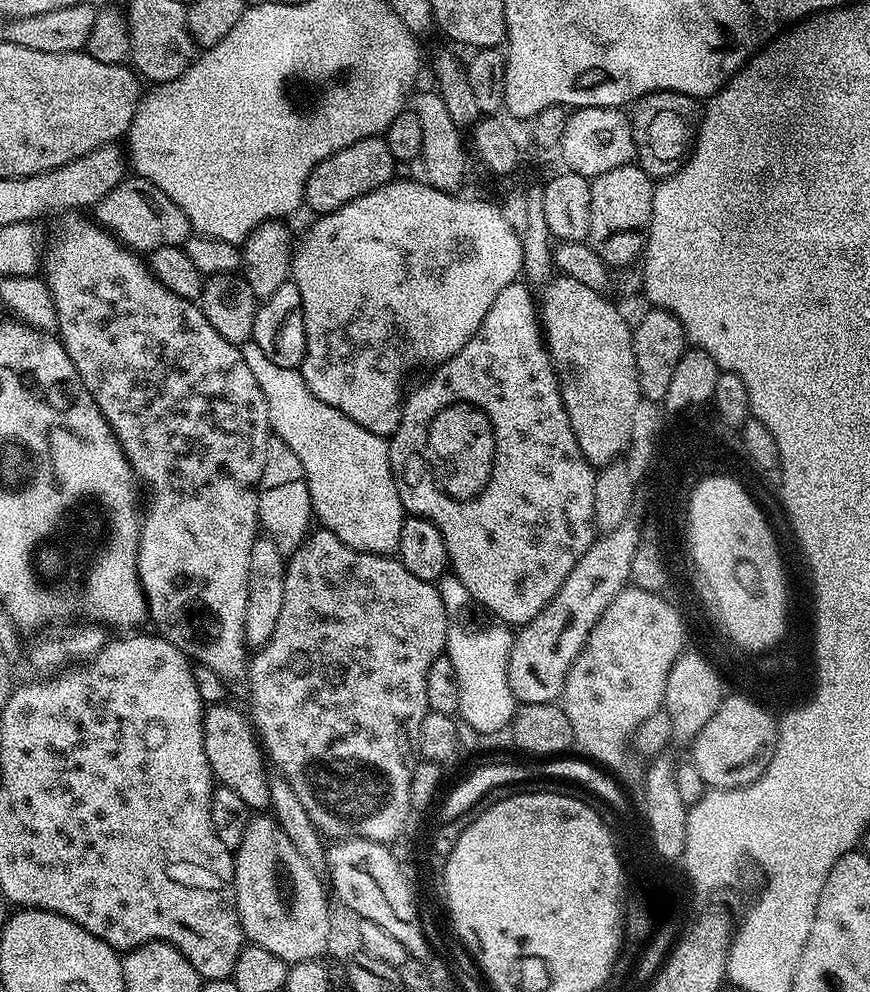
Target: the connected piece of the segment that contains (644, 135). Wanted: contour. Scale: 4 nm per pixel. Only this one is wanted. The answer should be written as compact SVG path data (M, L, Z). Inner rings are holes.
M647 92L630 108L636 160L640 168L653 181L659 182L673 176L692 151L696 129L702 115L697 97L677 92Z

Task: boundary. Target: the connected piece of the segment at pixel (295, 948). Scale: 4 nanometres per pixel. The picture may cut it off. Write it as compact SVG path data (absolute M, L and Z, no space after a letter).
M271 814L253 815L252 821L248 823L246 838L242 838L242 846L238 846L238 850L234 853L234 859L236 862L236 909L240 915L240 925L244 931L245 941L248 944L262 946L262 950L270 950L270 954L278 954L278 958L282 958L289 965L297 964L303 960L321 959L325 955L323 952L328 948L328 939L332 936L332 920L328 917L329 893L326 888L326 893L324 893L324 888L320 885L319 878L316 877L317 869L308 864L306 858L302 858L302 854L298 854L298 850L294 850L294 842L290 842L290 838L286 838L286 830L282 830L282 826L276 821L275 816Z

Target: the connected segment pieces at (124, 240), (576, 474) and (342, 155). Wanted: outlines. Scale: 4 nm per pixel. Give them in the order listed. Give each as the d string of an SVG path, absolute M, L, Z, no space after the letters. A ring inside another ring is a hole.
M132 174L111 188L94 206L95 223L111 232L125 248L137 254L147 254L162 246L181 247L193 235L192 224L154 182Z
M517 282L501 290L498 294L498 299L494 302L494 304L520 304L520 336L516 336L516 344L512 344L512 340L508 340L508 336L504 336L504 332L500 332L500 320L496 320L496 324L492 324L492 320L482 318L482 326L478 326L474 338L470 338L470 342L466 342L466 346L462 346L462 350L458 350L458 354L454 354L454 358L450 358L442 365L433 367L431 369L432 377L430 377L421 388L416 388L413 392L411 389L411 391L407 393L398 430L393 432L388 440L390 466L394 474L394 482L398 486L398 498L402 502L405 513L413 516L421 516L430 522L434 522L434 526L438 526L440 537L446 542L451 575L457 576L460 579L462 586L466 586L469 597L471 597L475 603L477 600L486 611L493 612L493 614L496 615L493 617L505 626L523 626L534 618L538 618L538 614L542 614L542 610L551 602L554 598L554 594L558 594L562 582L566 582L566 577L570 575L570 570L574 570L574 566L578 566L578 558L582 558L582 554L586 554L586 550L598 536L598 529L594 522L594 482L596 481L597 469L593 468L590 461L582 454L582 446L578 446L578 438L574 438L574 426L570 426L570 418L566 414L566 406L562 402L560 378L556 375L555 368L552 367L552 357L548 355L546 339L542 331L542 320L538 315L538 300L537 297L536 300L532 297L531 291L533 292L533 289L529 287L527 283ZM508 356L516 356L516 368L508 368ZM524 372L532 372L532 384L528 384L528 376L524 376Z
M380 136L362 138L354 142L354 146L346 146L346 150L338 150L338 154L330 154L306 178L303 207L309 208L312 214L333 212L346 202L354 202L354 198L362 198L362 194L370 194L370 190L378 190L378 186L388 184L397 175L398 162L390 154L390 146Z

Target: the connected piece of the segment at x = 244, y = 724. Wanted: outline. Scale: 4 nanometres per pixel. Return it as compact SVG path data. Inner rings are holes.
M232 702L207 705L204 709L202 742L206 746L206 758L213 777L223 787L234 790L234 794L246 802L248 809L267 809L270 802L270 768L251 719L245 713L243 716Z

